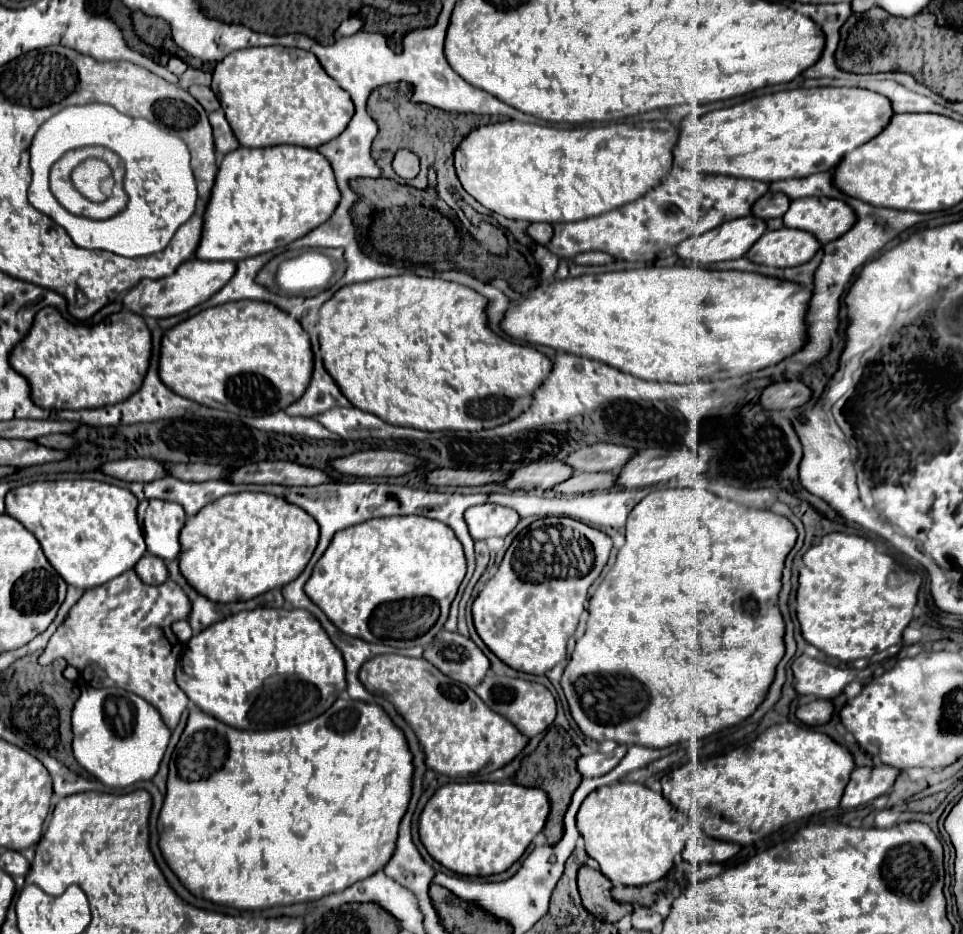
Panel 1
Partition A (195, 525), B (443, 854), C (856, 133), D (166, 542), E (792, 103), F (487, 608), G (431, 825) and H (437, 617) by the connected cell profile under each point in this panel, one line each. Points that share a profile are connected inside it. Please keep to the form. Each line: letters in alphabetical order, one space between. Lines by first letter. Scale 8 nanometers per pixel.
A
B G
C E
D
F
H

